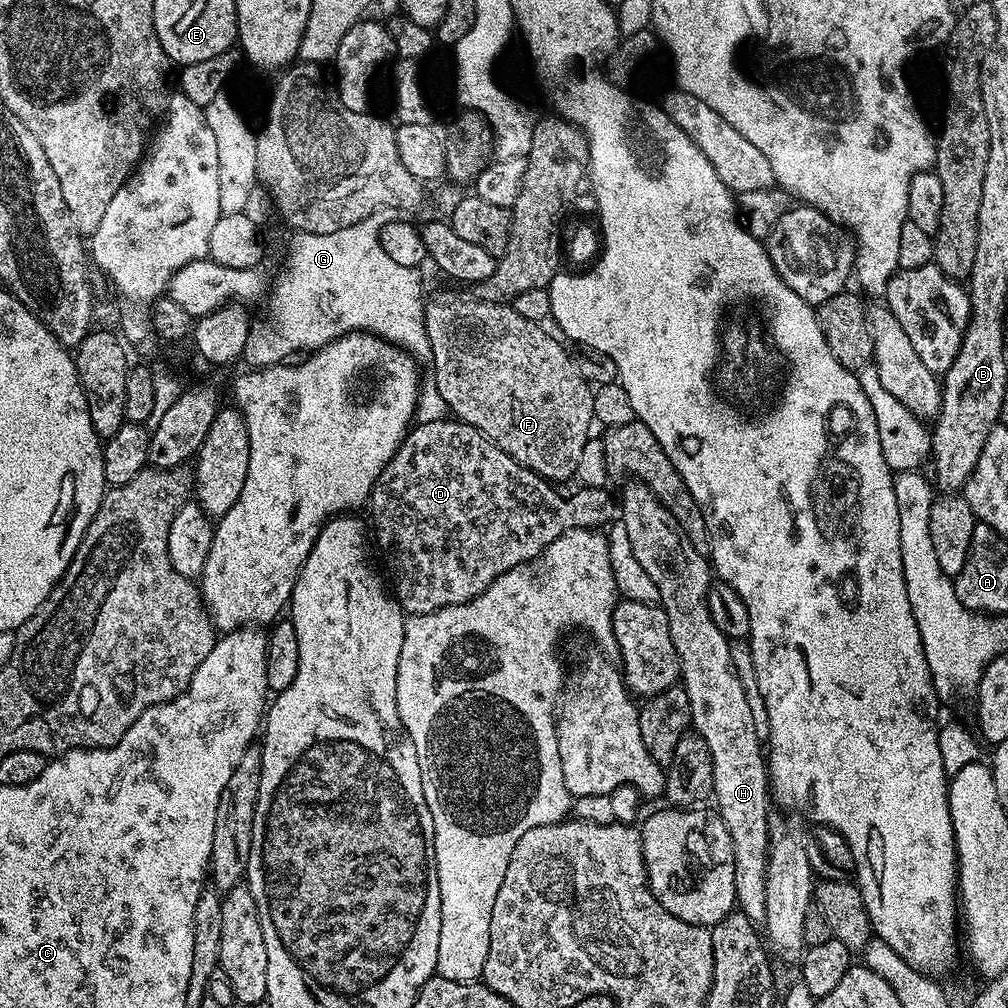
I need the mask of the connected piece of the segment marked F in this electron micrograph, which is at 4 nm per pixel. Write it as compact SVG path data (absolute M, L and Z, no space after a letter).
M473 298L466 300L431 300L424 305L425 333L428 336L427 351L432 351L432 376L436 393L444 400L445 409L455 419L477 428L484 436L488 436L510 458L514 458L522 466L532 469L539 476L549 482L560 482L556 480L572 480L578 470L578 458L582 458L582 446L590 439L591 428L594 428L594 388L589 384L586 377L580 373L577 361L568 357L568 352L544 329L537 321L522 318L518 310L512 308L511 303L491 304Z

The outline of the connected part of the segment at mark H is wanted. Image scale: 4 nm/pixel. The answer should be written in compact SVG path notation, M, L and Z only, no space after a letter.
M628 482L624 493L619 493L620 519L626 522L627 533L633 547L634 556L650 574L654 585L658 586L660 595L658 604L668 616L670 638L674 642L674 650L680 659L682 686L686 690L686 698L690 698L691 727L696 735L701 736L710 746L710 758L714 766L714 786L712 796L726 830L730 830L730 838L734 849L735 892L739 911L757 924L765 918L765 870L768 867L768 816L770 813L770 777L766 767L766 752L762 740L755 732L754 717L751 714L746 692L735 672L732 661L732 647L728 637L714 626L707 606L708 589L714 583L714 572L710 567L709 557L698 554L690 542L690 538L682 530L682 526L666 510L658 497L642 483Z

